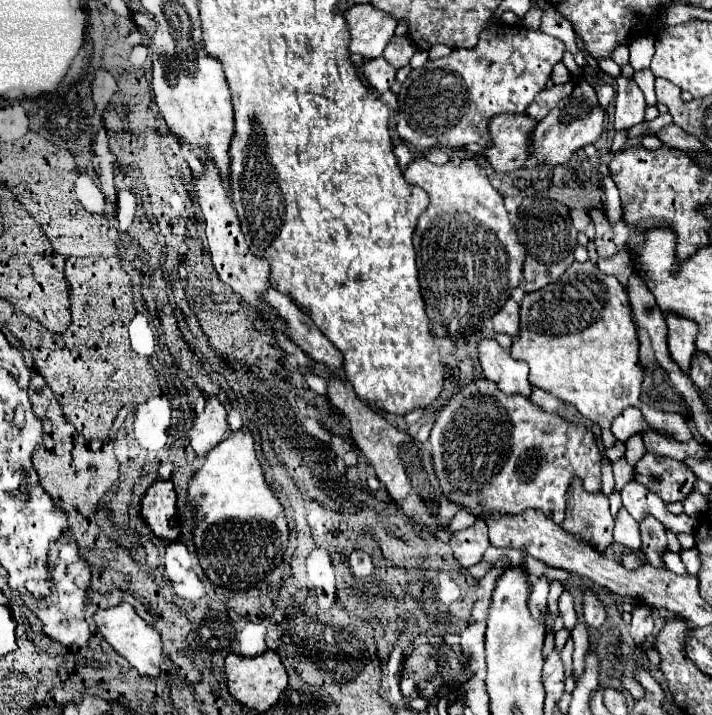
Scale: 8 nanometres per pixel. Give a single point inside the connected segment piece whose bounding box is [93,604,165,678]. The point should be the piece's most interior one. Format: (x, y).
(139, 643)

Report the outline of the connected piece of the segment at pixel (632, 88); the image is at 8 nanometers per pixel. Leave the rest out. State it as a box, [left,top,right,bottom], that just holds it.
[615,76,647,130]

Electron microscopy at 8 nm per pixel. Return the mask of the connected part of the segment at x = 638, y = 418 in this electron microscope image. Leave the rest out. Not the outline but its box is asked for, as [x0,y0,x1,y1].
[611,408,651,442]

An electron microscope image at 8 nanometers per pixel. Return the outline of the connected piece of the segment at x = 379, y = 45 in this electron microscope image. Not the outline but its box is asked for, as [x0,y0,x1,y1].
[345,4,397,58]

